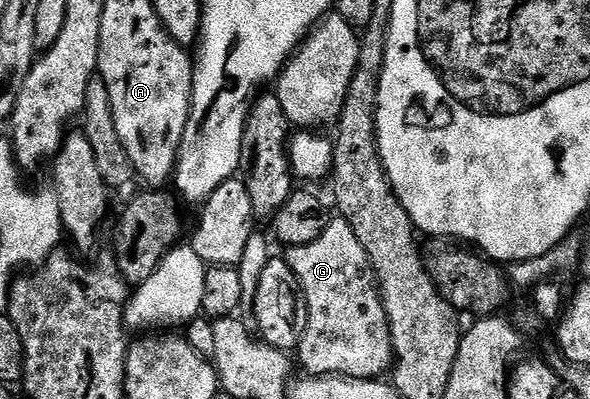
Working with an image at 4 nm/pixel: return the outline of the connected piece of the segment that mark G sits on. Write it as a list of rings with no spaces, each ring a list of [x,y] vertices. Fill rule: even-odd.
[[[331,217],[324,232],[320,232],[320,236],[312,240],[312,244],[289,247],[284,257],[288,268],[294,273],[294,280],[304,303],[302,338],[298,341],[296,351],[297,365],[299,362],[306,369],[303,371],[310,376],[343,374],[345,378],[377,379],[385,375],[382,373],[391,369],[394,360],[390,329],[369,258],[348,223],[342,217]]]

